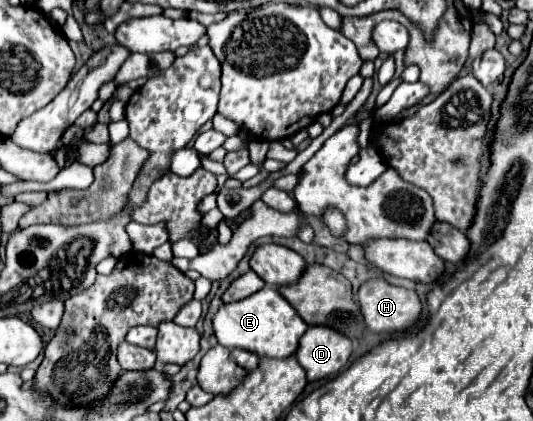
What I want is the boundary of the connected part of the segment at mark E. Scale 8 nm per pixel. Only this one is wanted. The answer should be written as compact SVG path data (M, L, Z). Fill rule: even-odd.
M264 286L260 292L230 304L222 304L212 318L212 328L218 344L226 348L244 348L258 356L288 358L298 350L298 340L306 332L308 324L296 314L296 310L278 294L276 286Z

